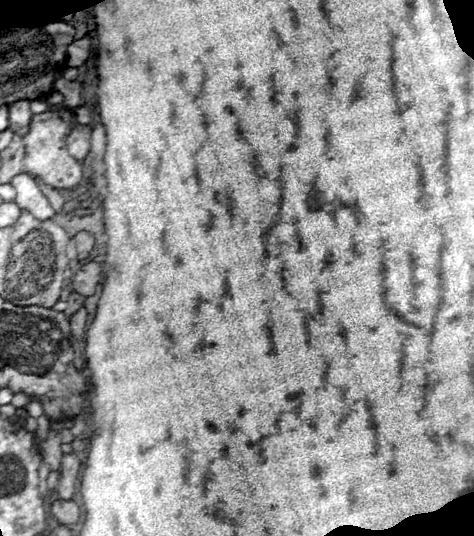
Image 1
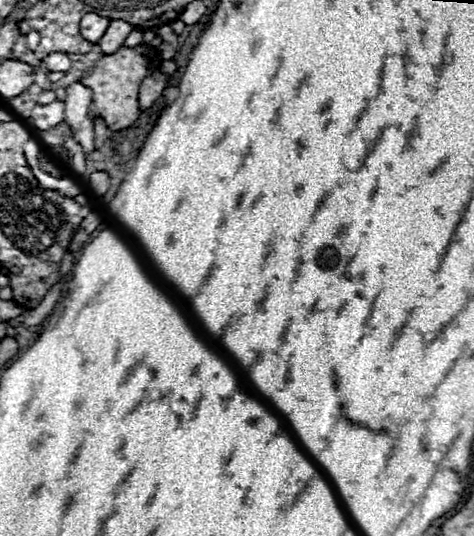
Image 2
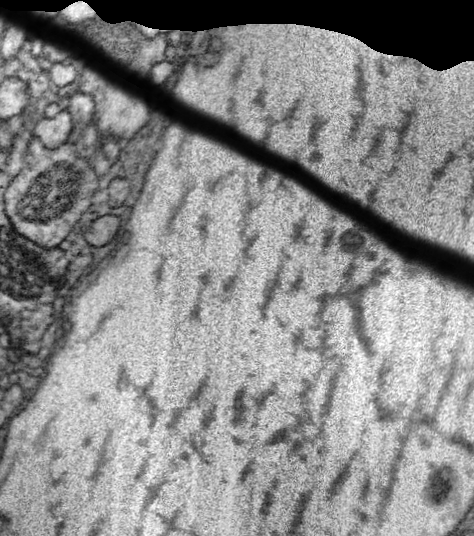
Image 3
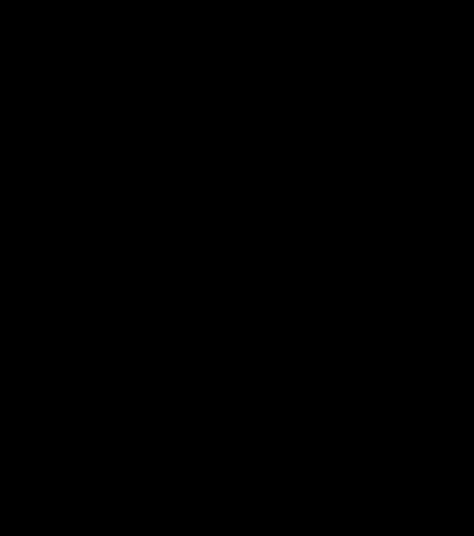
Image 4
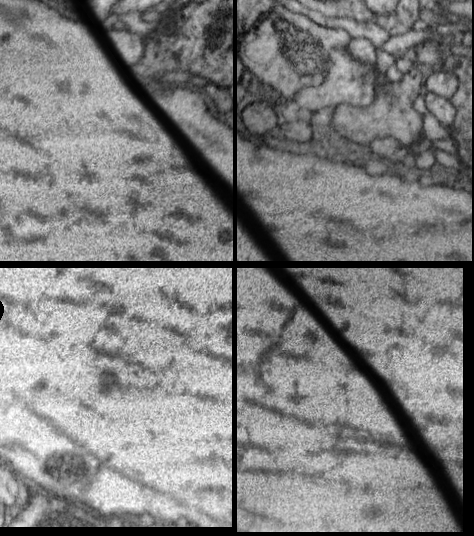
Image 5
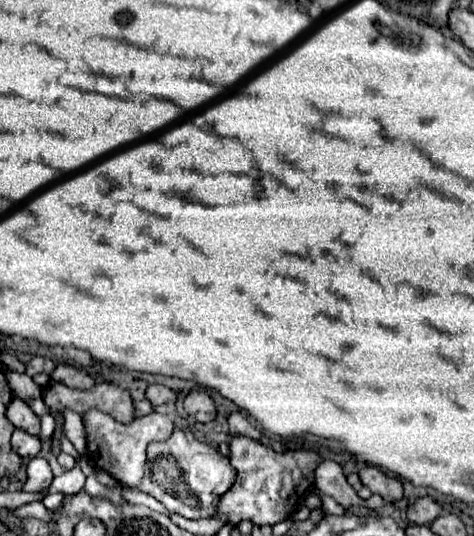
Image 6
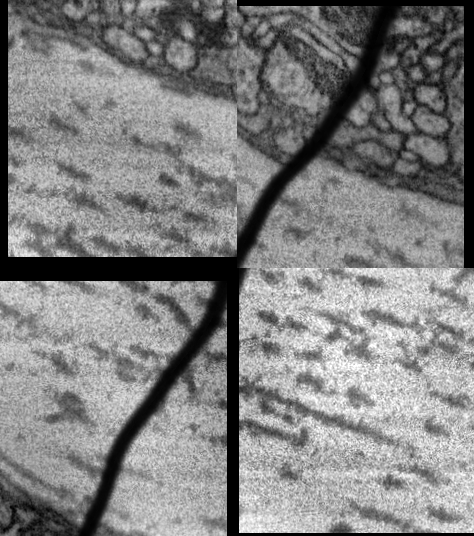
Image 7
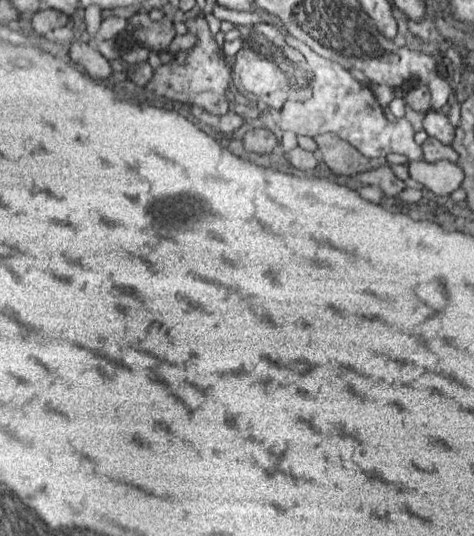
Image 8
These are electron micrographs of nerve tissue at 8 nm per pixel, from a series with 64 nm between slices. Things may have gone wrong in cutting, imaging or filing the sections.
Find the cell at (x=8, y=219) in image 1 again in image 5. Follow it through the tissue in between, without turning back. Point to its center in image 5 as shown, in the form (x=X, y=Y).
(x=363, y=50)

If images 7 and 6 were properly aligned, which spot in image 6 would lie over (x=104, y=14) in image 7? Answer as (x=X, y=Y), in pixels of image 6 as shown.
(x=401, y=507)

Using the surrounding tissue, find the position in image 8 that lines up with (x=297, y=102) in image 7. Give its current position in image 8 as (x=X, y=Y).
(x=266, y=102)

